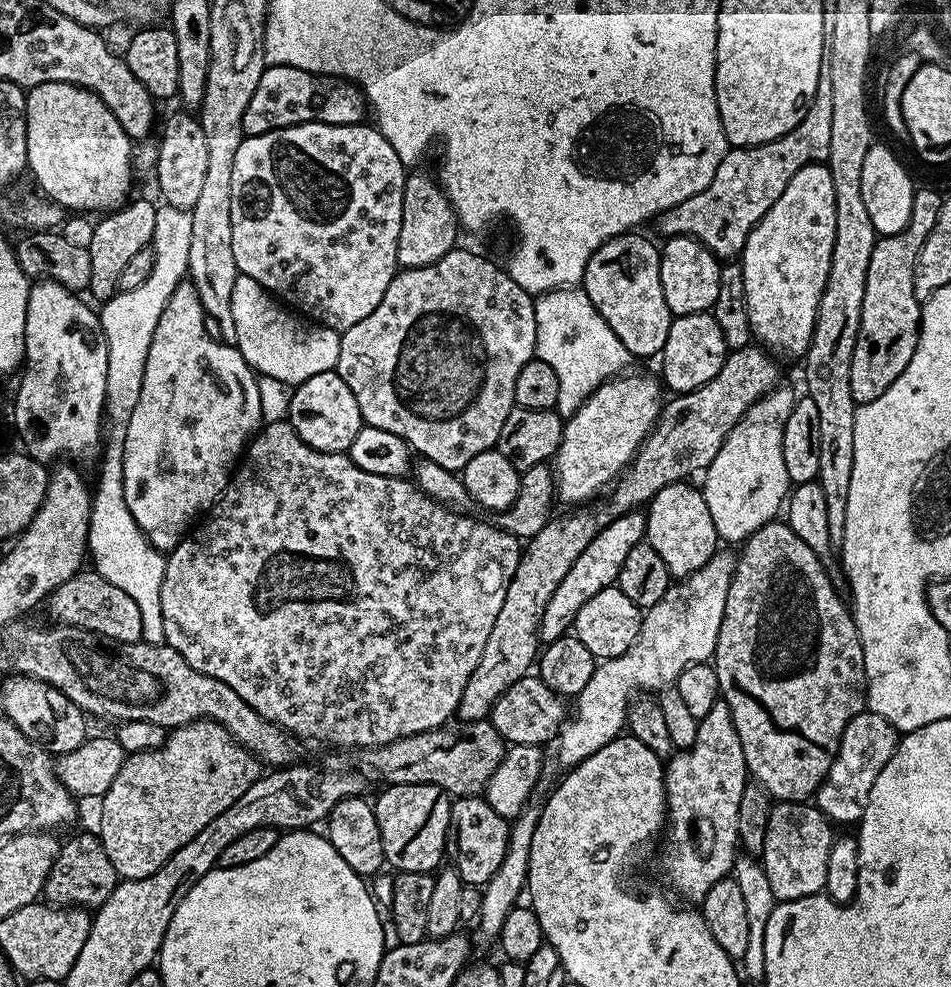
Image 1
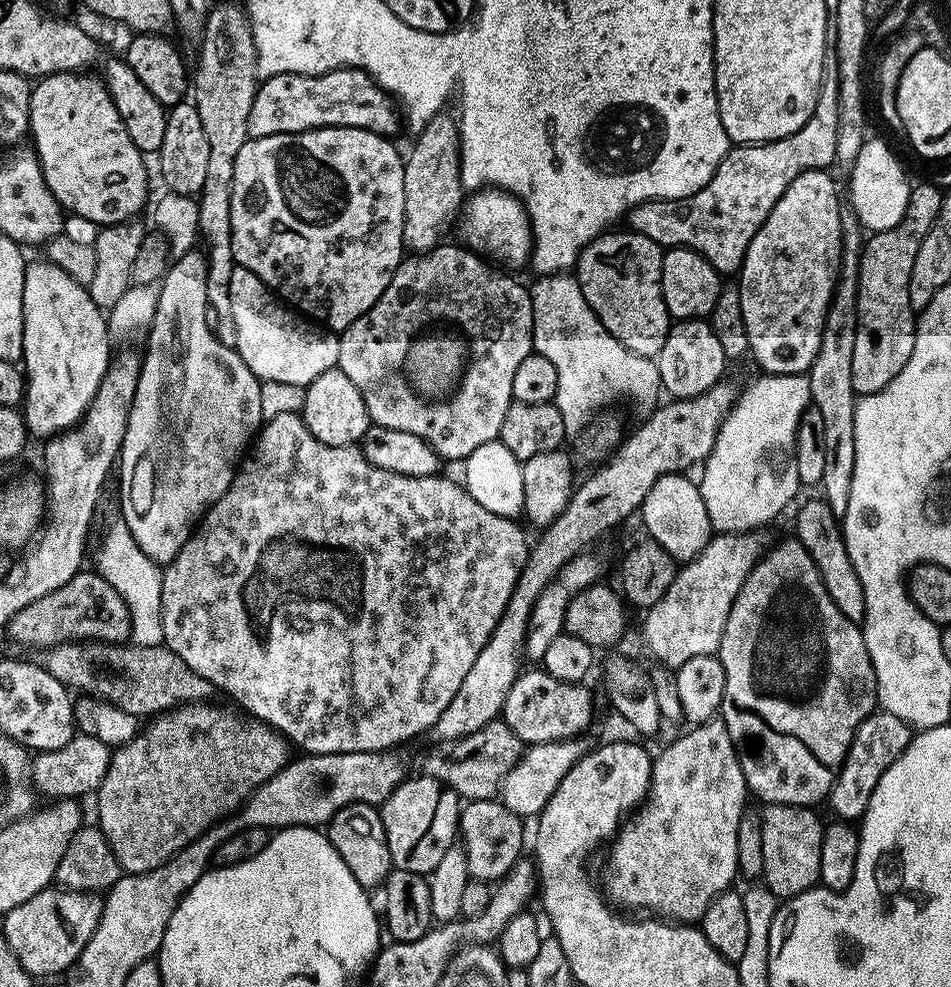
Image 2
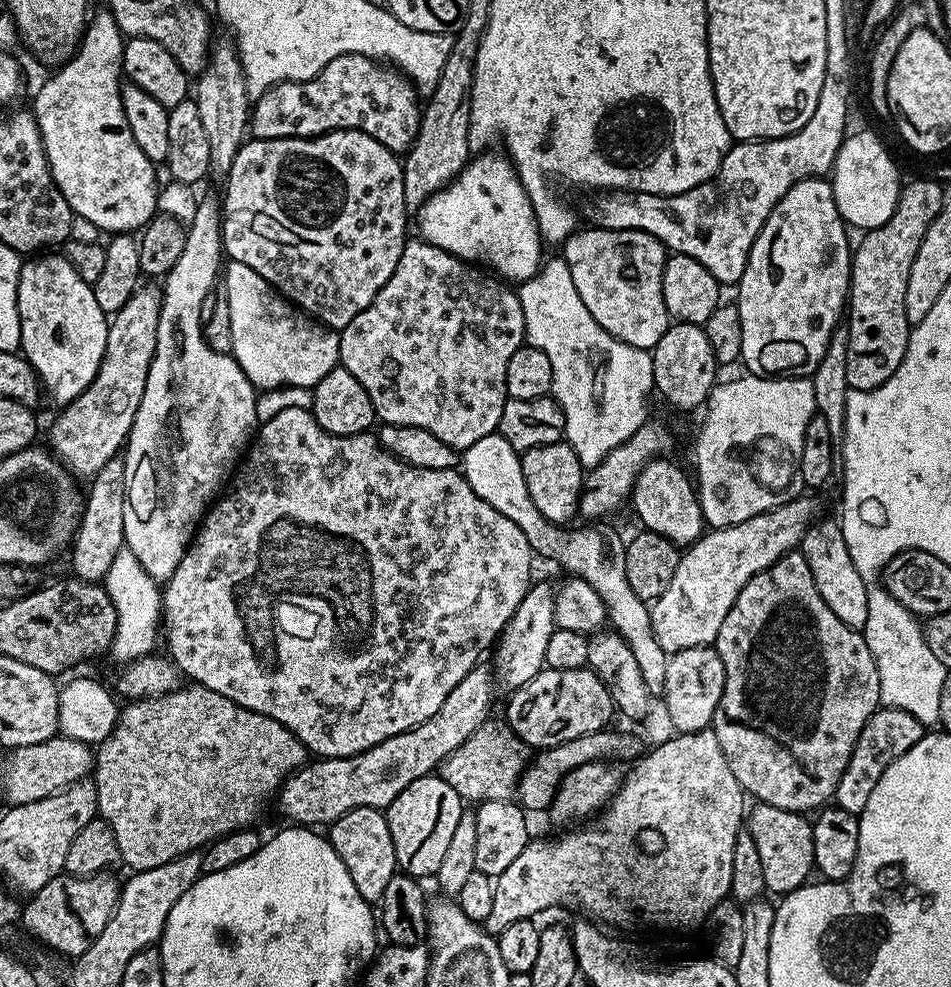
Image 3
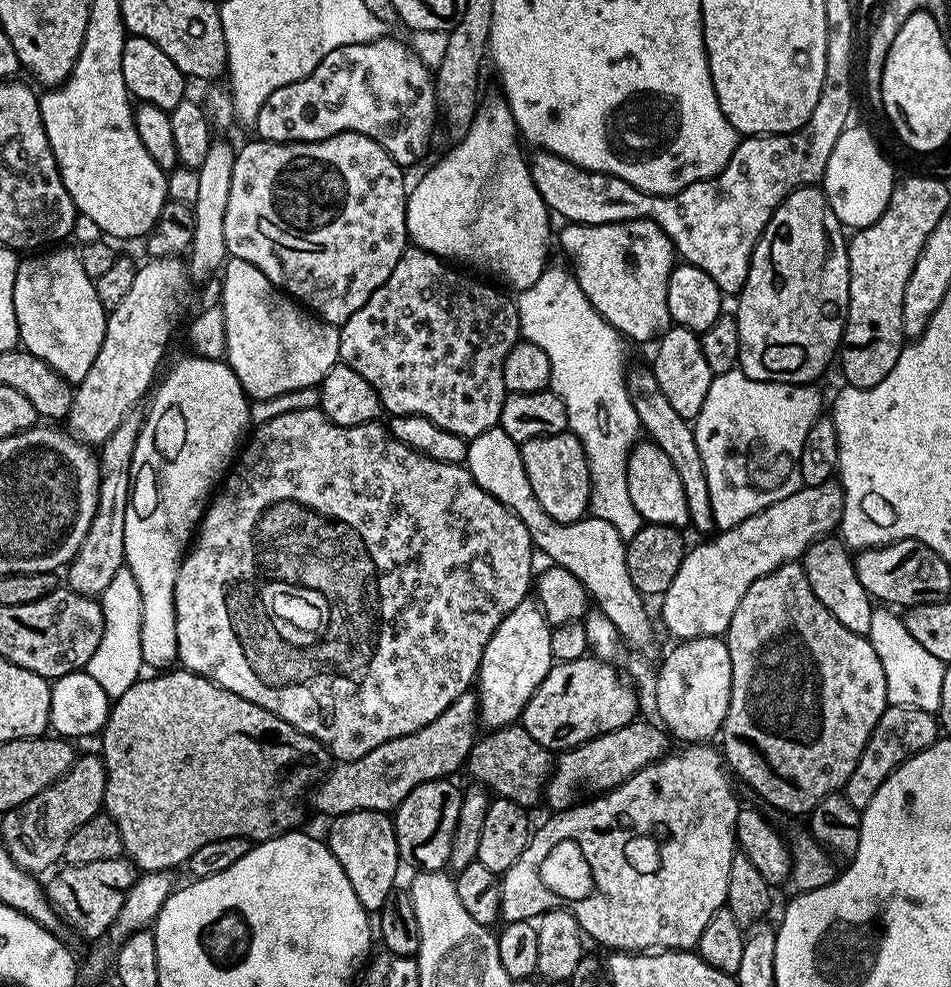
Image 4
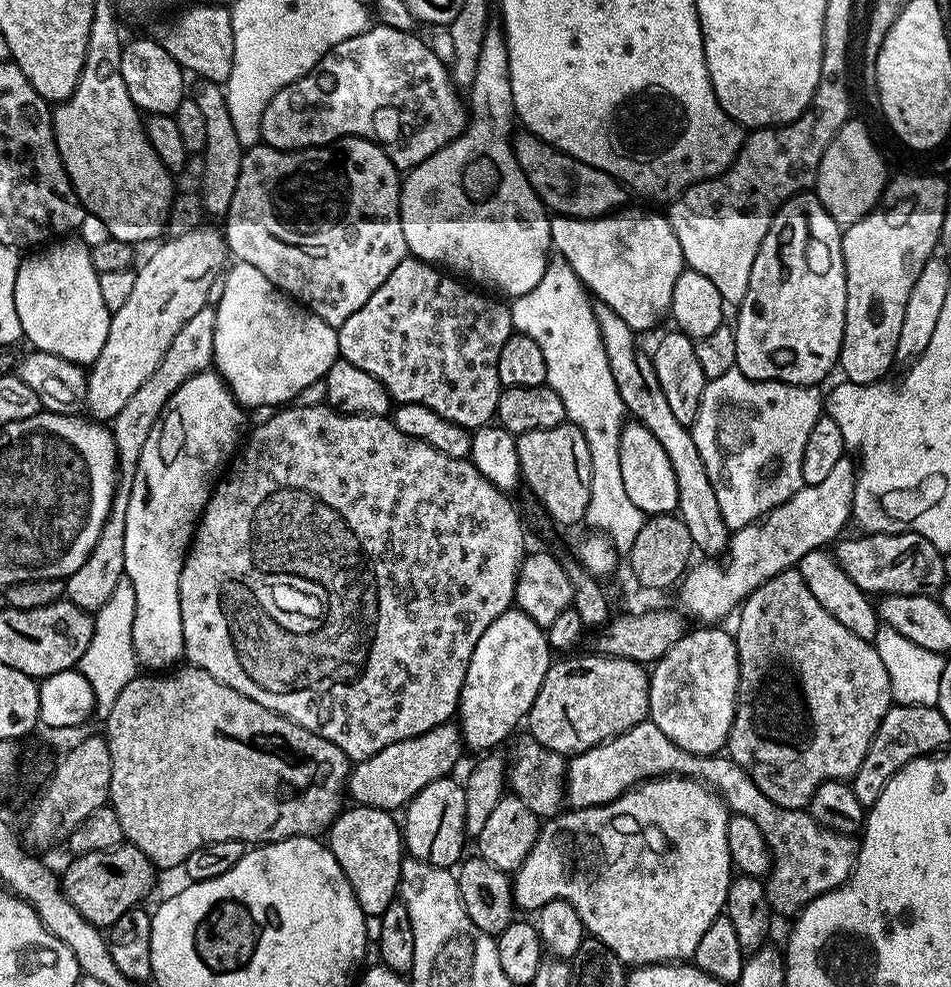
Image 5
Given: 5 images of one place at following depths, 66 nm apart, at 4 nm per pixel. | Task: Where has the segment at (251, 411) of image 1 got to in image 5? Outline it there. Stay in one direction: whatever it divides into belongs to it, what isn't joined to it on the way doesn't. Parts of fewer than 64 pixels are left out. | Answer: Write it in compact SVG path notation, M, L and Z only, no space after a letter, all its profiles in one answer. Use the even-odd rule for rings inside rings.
M207 82L197 83L194 98L202 114L206 118L206 146L202 153L204 171L200 173L198 195L203 211L217 218L228 215L230 198L234 198L234 190L238 186L238 170L242 168L242 158L246 149L238 142L238 133L234 130L234 122L230 122L230 110L226 106L223 87ZM215 370L194 374L166 402L160 420L150 430L150 438L142 446L136 474L132 477L130 506L126 506L126 562L124 574L134 586L134 654L144 670L168 670L185 659L180 609L180 575L184 557L192 547L192 538L200 516L212 496L216 481L231 465L245 435L246 412L232 397L220 373Z

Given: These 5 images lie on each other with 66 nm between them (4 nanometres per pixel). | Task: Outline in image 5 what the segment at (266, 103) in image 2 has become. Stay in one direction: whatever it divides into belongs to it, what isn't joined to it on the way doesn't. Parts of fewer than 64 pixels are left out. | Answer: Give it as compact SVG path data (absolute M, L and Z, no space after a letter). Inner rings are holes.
M376 22L358 33L357 36L346 38L346 42L338 42L333 48L329 48L327 54L301 80L287 84L282 90L278 90L278 94L274 94L274 98L268 103L262 114L262 122L260 123L261 141L270 148L277 148L283 152L294 152L302 148L318 148L322 144L335 144L336 141L343 140L346 136L361 136L363 140L369 140L379 146L388 155L390 162L394 162L396 169L411 170L418 167L426 158L433 156L438 150L445 148L451 140L457 140L466 130L466 125L470 119L469 113L466 111L465 101L464 104L460 101L461 93L453 84L446 65L438 60L425 41L423 44L418 37L412 35L411 31L394 30L390 26Z

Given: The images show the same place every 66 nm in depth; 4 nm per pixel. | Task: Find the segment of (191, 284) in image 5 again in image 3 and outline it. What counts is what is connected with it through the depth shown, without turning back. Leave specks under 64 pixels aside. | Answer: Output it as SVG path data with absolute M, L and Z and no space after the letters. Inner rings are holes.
M155 283L146 284L137 287L130 302L111 317L106 354L102 366L98 366L98 374L94 374L94 382L86 386L78 399L59 411L60 417L48 432L47 447L73 477L91 478L106 466L106 462L117 459L134 426L142 402L142 390L146 390L146 374L150 374L150 362L154 358L162 295L161 289L152 285Z

